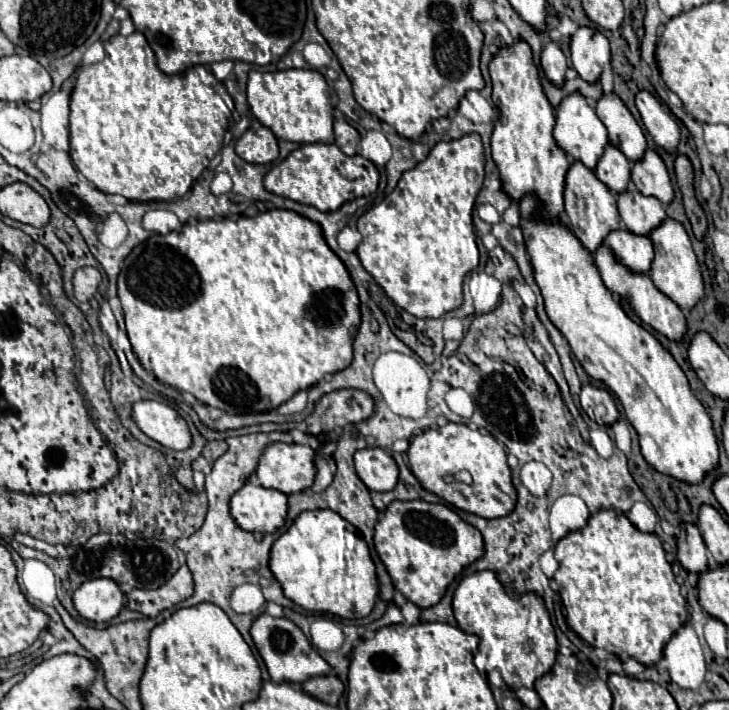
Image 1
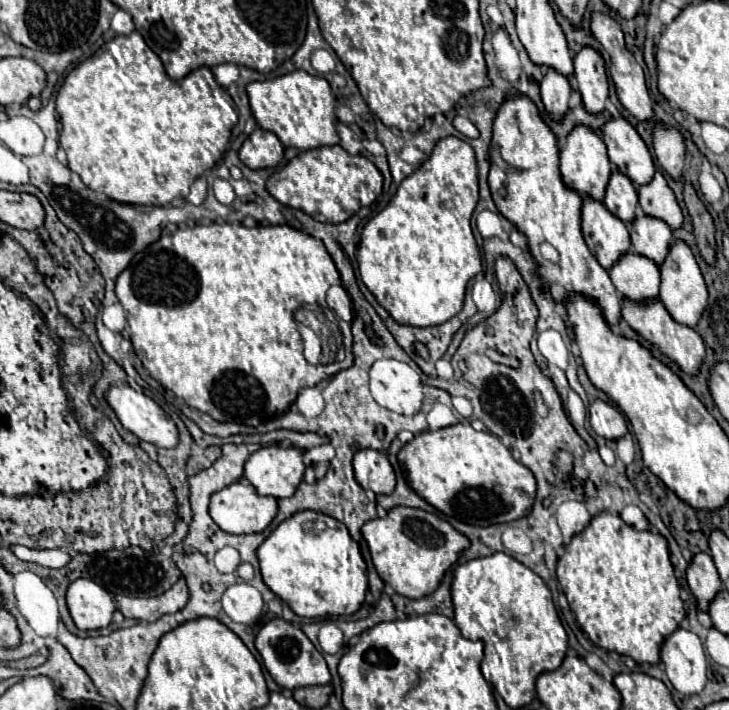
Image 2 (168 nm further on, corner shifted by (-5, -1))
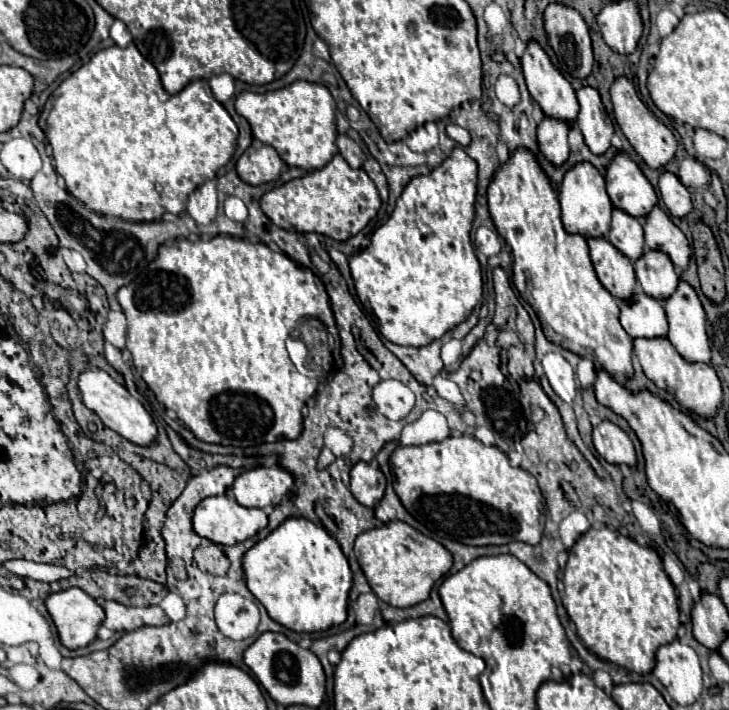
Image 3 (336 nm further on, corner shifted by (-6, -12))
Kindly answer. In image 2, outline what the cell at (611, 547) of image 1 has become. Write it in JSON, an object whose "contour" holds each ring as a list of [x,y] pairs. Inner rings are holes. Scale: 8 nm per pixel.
{"contour":[[[617,513],[595,515],[591,525],[571,539],[557,561],[557,579],[589,639],[597,647],[629,655],[637,663],[659,663],[661,641],[685,619],[665,537],[637,531]]]}

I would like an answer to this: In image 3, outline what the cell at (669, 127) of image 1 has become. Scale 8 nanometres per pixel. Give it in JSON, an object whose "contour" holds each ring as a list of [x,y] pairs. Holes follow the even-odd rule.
{"contour":[[[662,172],[658,188],[660,188],[662,200],[664,200],[666,208],[668,208],[668,212],[674,218],[686,218],[692,212],[690,192],[686,190],[686,186],[682,186],[678,176],[674,176],[670,172]]]}

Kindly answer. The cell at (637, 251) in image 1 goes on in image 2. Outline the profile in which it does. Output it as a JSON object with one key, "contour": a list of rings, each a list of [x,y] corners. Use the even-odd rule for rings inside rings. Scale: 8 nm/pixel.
{"contour":[[[623,253],[609,269],[609,275],[617,291],[627,299],[649,301],[659,293],[659,267],[639,253]]]}

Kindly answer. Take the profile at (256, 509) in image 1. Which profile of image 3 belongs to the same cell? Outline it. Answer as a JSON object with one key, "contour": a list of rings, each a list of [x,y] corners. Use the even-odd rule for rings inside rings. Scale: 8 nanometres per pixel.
{"contour":[[[222,494],[222,496],[210,496],[204,498],[196,508],[194,508],[194,516],[192,516],[192,530],[214,542],[220,546],[230,546],[236,542],[242,542],[246,538],[252,538],[258,530],[268,526],[268,516],[264,514],[264,510],[260,508],[244,508],[240,506],[232,496]]]}

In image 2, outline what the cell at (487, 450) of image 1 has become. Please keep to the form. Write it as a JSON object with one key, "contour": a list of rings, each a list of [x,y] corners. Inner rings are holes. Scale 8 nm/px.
{"contour":[[[457,423],[439,431],[419,433],[411,443],[403,445],[399,451],[399,463],[405,467],[409,487],[421,495],[427,503],[437,507],[443,515],[461,519],[471,525],[497,525],[509,523],[519,517],[525,517],[535,499],[535,477],[519,461],[513,459],[511,451],[503,447],[497,435],[487,431],[476,431],[469,423]]]}

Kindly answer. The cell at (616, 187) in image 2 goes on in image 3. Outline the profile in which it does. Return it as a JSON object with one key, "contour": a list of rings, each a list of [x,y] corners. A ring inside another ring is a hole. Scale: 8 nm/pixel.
{"contour":[[[614,210],[608,242],[618,248],[618,252],[622,252],[628,260],[638,260],[638,256],[642,256],[644,252],[642,222],[624,214],[622,210]]]}

